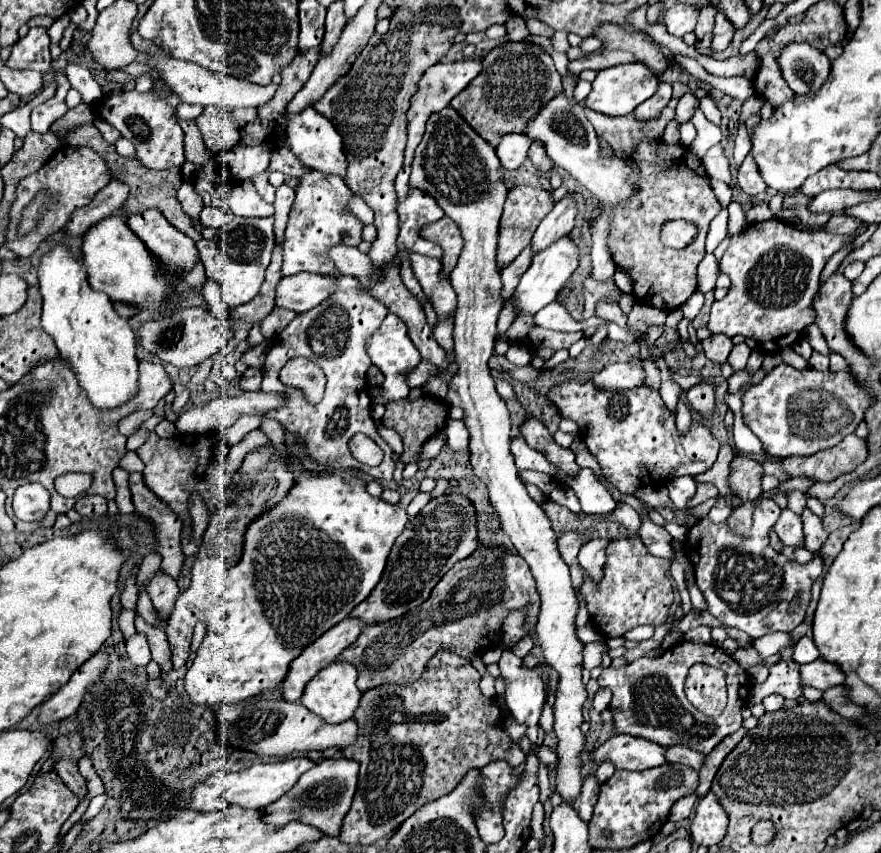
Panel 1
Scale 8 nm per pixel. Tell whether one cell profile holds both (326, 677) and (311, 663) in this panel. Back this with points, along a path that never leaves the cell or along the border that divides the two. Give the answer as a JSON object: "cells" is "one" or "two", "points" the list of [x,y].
{"cells":"two","points":[[300,701],[305,691],[305,686],[311,681],[311,678],[321,668],[325,668],[325,666],[336,662],[338,659]]}

